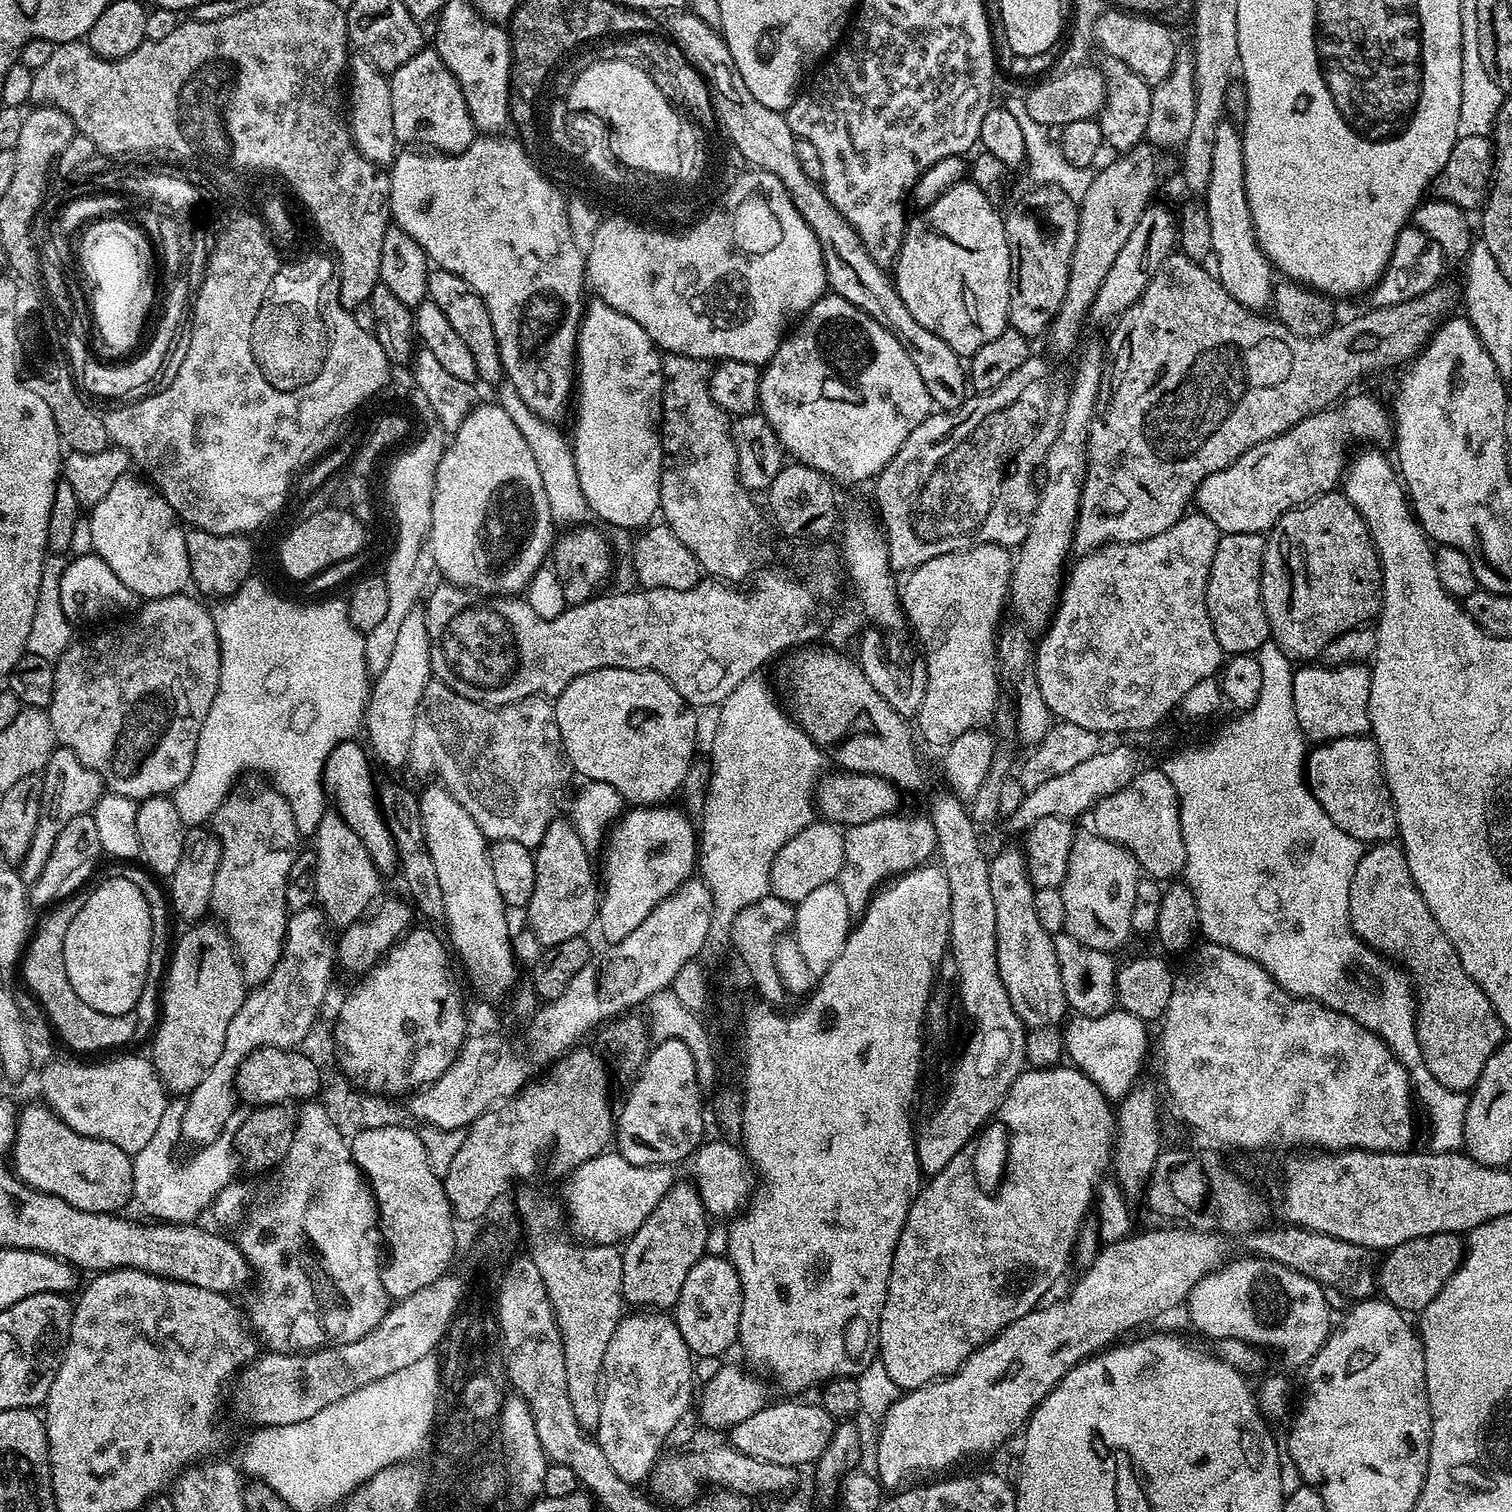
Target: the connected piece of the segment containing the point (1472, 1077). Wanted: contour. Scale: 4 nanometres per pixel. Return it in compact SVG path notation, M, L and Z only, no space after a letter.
M1380 842L1369 847L1361 856L1350 882L1348 920L1352 924L1353 932L1369 948L1391 958L1408 973L1416 998L1416 1037L1424 1064L1432 1077L1452 1092L1467 1093L1478 1082L1482 1066L1486 1066L1490 1054L1494 1054L1496 1047L1506 1039L1506 1029L1490 998L1486 998L1486 994L1472 981L1470 974L1466 974L1450 938L1446 938L1434 914L1430 914L1410 874L1403 847L1392 842Z

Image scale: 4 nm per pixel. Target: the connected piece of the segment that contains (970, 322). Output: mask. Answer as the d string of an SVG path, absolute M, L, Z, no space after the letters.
M971 182L953 184L926 209L907 221L904 241L894 261L894 283L906 310L926 330L938 334L962 358L970 358L986 342L998 338L1009 327L1010 246L1004 233L1004 216L996 213L993 201Z

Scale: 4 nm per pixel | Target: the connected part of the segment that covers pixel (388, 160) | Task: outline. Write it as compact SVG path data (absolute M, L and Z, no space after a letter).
M356 54L350 60L350 84L351 80L352 108L350 104L346 112L346 123L352 133L352 141L367 160L372 160L378 166L391 165L398 151L398 141L390 110L389 77L379 72L365 56Z

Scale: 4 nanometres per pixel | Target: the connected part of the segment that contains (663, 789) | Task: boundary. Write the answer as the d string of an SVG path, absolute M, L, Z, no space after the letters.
M599 668L593 672L576 676L566 686L566 690L562 690L554 700L554 723L558 740L571 771L573 768L574 771L581 772L585 781L608 783L632 806L660 806L671 801L668 799L681 791L681 784L686 776L687 768L694 761L692 751L696 748L696 720L692 717L692 712L693 709L690 705L681 698L678 690L674 690L674 686L670 686L670 682L666 678L662 678L662 674L647 670L630 670L629 668Z

